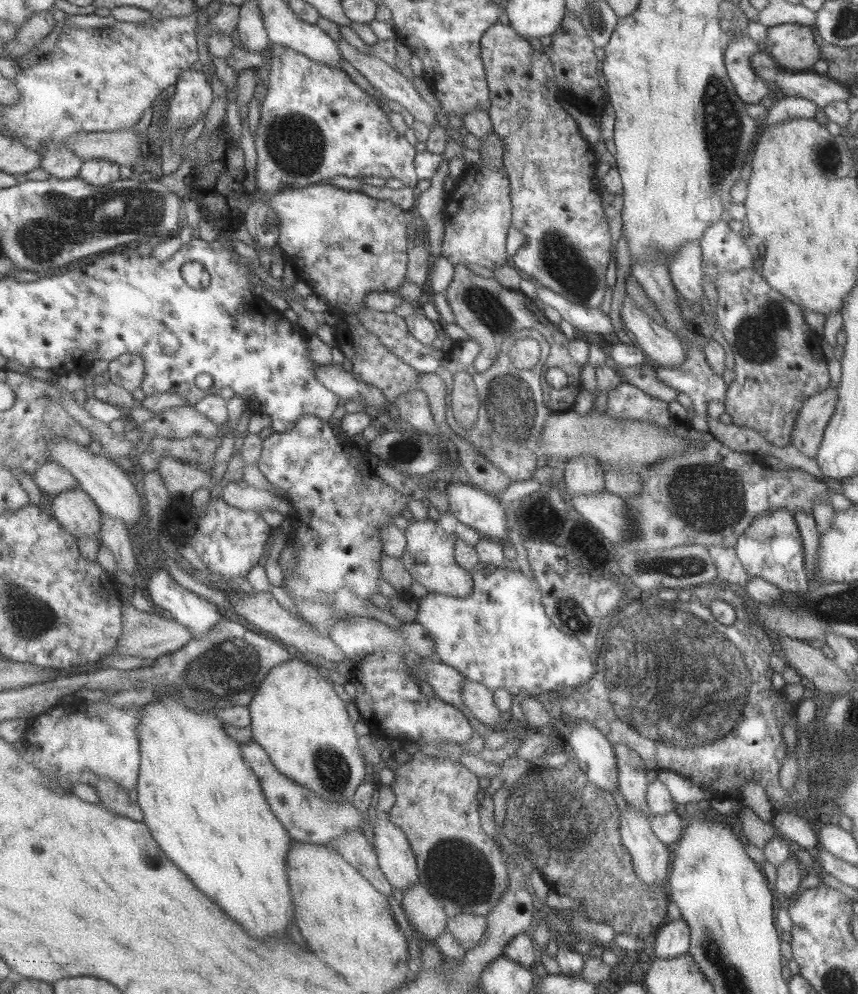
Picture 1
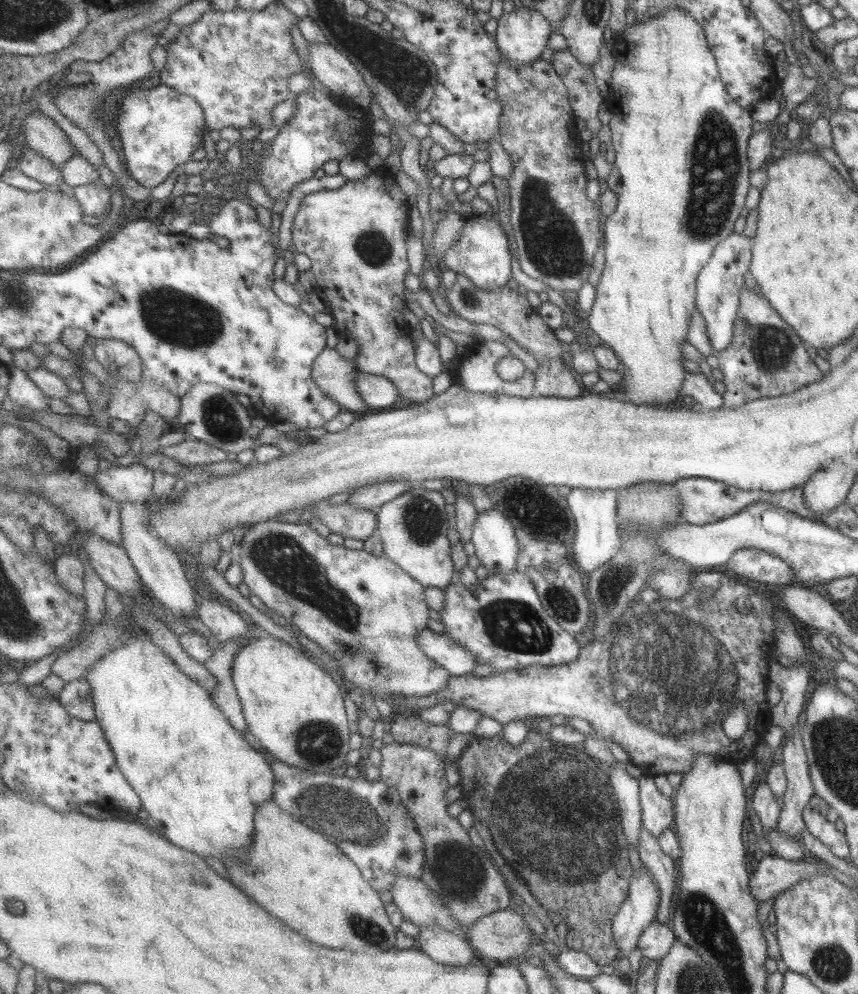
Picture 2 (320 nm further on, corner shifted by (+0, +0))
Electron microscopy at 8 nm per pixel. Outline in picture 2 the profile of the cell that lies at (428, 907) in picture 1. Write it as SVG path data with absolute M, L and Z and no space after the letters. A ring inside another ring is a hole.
M423 927L417 939L422 952L446 966L469 967L479 959L470 942L441 927Z

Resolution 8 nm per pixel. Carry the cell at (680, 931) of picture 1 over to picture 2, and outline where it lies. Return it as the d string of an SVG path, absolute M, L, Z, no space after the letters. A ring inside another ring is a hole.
M653 920L639 936L636 947L641 953L643 961L659 960L667 954L675 936L669 925L661 925Z

